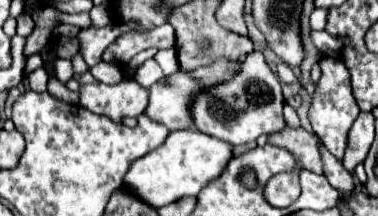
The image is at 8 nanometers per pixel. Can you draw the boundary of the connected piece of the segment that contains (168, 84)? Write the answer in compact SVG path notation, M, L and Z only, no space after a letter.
M216 61L216 65L210 65L210 69L196 69L192 73L176 73L172 77L166 77L158 83L154 83L150 87L150 101L148 107L144 109L144 115L156 123L166 125L170 131L176 129L190 129L192 127L192 119L188 113L188 101L202 89L208 85L214 85L216 81L224 81L228 77L232 77L232 73L238 69L240 61Z

